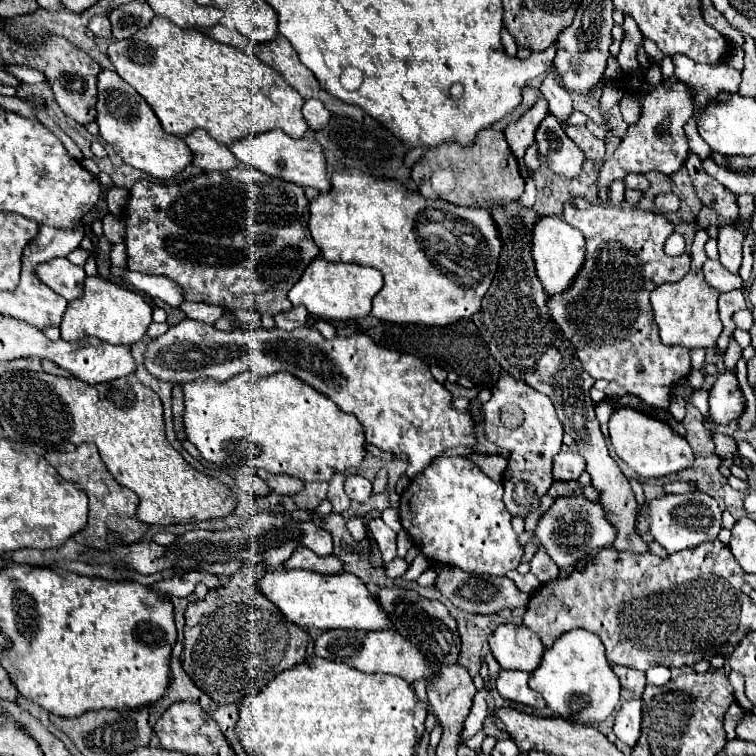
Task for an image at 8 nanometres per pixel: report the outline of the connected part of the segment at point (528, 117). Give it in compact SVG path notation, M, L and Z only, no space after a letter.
M540 98L530 112L526 112L518 122L510 124L504 130L506 140L510 144L510 150L514 152L514 156L518 160L522 160L524 150L534 142L534 132L536 132L538 124L546 118L546 110L548 110L548 104L544 98Z

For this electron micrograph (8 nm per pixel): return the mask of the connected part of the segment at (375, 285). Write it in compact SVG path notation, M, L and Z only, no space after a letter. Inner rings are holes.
M324 256L312 260L302 274L302 280L294 284L288 292L288 300L294 306L306 306L310 316L326 322L348 322L370 316L372 298L380 292L384 280L376 268L360 266L360 264L346 264L346 262L328 262Z

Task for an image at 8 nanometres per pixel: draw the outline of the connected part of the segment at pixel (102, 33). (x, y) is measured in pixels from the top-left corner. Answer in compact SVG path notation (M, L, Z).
M94 16L94 18L88 22L88 30L92 30L94 36L98 36L98 38L112 38L110 20L108 20L106 16Z

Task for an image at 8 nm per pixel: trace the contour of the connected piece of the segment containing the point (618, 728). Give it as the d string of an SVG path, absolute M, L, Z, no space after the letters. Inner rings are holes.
M632 698L622 704L616 714L614 734L628 746L634 746L640 736L640 722L642 722L642 700Z

